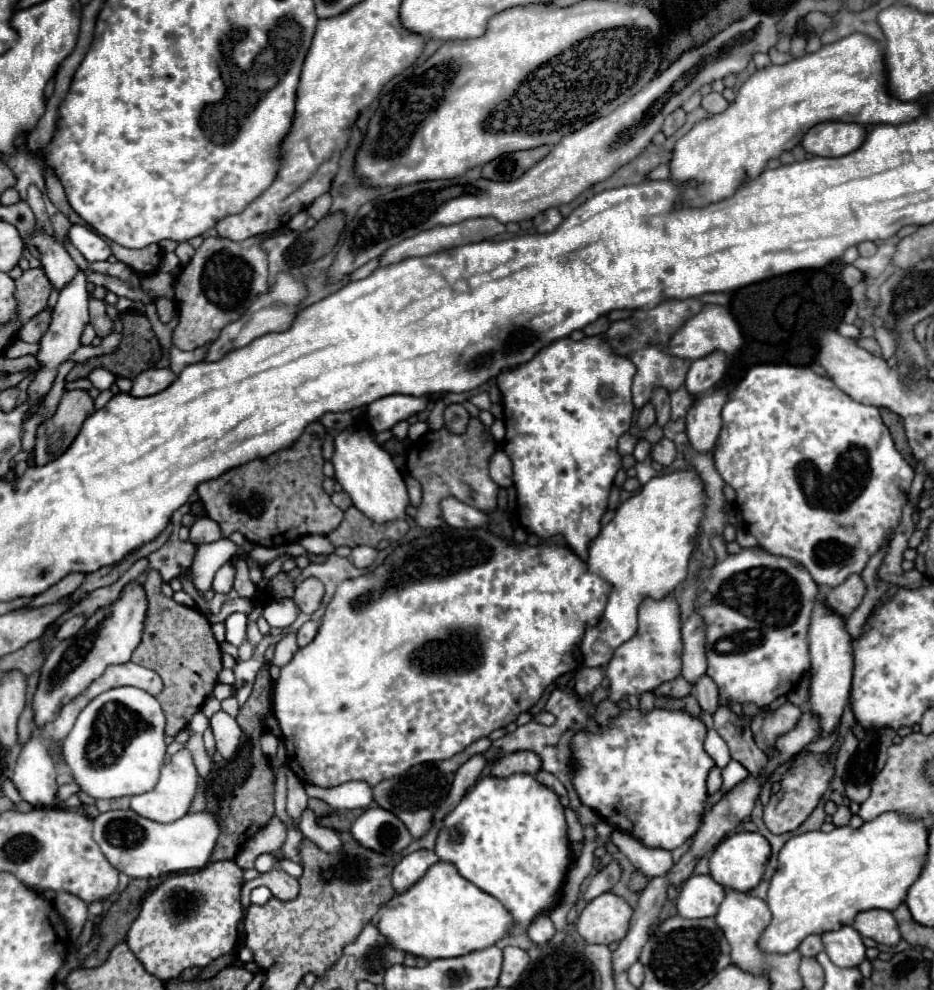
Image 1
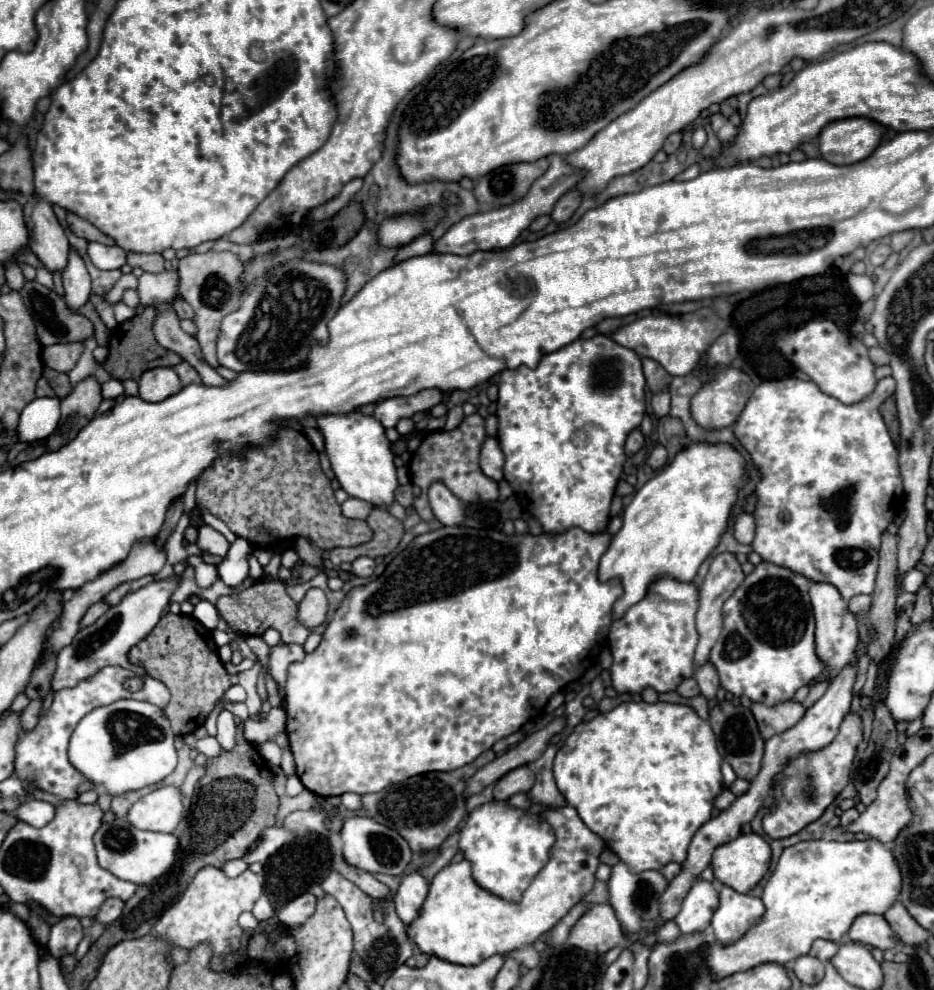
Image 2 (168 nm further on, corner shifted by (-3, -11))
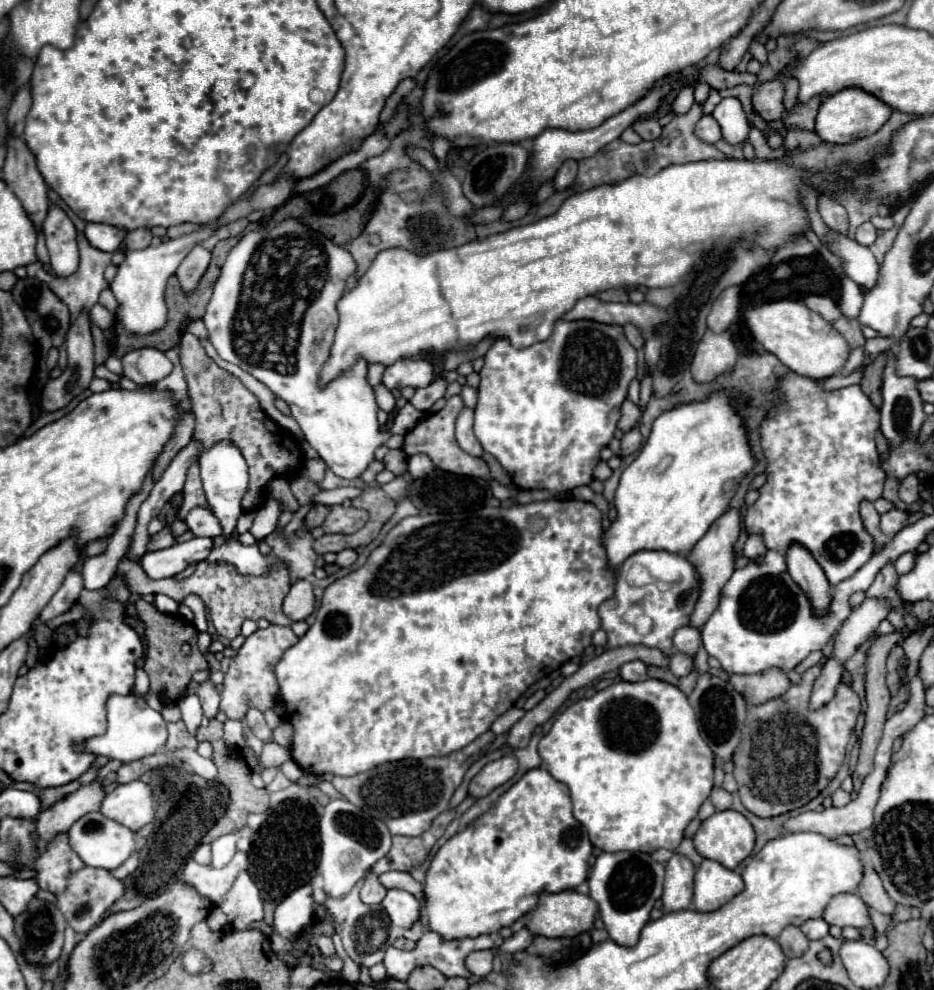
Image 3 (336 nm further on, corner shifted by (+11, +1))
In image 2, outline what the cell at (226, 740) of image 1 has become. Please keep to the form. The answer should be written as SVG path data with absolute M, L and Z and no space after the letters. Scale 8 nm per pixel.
M222 710L218 716L218 734L216 740L224 750L232 750L236 744L236 724L234 724L234 714L228 710Z

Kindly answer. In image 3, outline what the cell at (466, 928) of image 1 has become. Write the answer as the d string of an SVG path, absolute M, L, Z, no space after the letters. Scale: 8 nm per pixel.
M544 768L530 770L502 794L486 814L454 834L432 858L426 870L424 902L420 908L424 930L436 932L446 942L500 932L536 910L542 894L556 894L582 884L588 876L590 854L592 842L584 826L572 816L568 788L554 780Z

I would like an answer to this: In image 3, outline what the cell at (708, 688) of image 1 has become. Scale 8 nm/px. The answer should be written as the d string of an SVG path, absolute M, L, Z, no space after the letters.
M682 626L676 634L674 634L674 646L678 652L696 658L698 648L700 648L700 632L694 630L692 626Z

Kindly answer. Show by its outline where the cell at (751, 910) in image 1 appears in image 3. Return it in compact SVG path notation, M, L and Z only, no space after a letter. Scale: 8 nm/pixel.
M704 860L694 876L694 910L714 912L744 890L742 878L714 860Z

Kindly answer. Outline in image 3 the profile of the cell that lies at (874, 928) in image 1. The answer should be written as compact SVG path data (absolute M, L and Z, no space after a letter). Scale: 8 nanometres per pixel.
M838 894L830 900L824 910L824 920L828 924L846 928L872 928L872 920L868 916L868 906L862 902L858 894Z

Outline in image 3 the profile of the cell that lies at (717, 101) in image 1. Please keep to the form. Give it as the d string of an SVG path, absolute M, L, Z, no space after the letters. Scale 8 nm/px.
M702 116L700 122L696 124L696 134L698 138L702 138L704 142L708 144L714 144L722 138L722 130L720 130L720 124L714 120L714 116Z

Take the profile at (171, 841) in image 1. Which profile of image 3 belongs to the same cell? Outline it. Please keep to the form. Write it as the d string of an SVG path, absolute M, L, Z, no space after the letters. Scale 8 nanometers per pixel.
M90 812L86 816L82 816L80 820L76 820L70 830L70 846L72 850L82 858L82 862L86 866L94 866L94 868L104 868L104 870L114 870L118 868L122 862L126 862L126 858L132 852L138 852L142 848L142 840L136 838L136 832L122 826L116 820L106 818L102 812Z

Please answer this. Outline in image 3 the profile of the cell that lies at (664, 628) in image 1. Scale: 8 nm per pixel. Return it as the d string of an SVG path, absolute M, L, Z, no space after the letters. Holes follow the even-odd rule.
M638 552L632 554L626 564L620 566L616 576L614 596L604 600L598 614L602 620L602 630L608 632L606 648L618 646L648 646L660 648L664 656L674 654L672 638L678 628L686 626L698 600L698 574L694 566L684 556L674 556L666 552ZM634 564L642 566L642 572L648 574L648 584L630 586L628 572ZM644 620L644 630L642 630Z

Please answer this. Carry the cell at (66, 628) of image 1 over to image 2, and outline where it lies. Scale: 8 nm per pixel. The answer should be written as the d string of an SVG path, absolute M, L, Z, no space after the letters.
M100 600L100 602L92 604L92 606L88 608L88 612L84 614L84 618L82 618L82 626L90 626L90 624L94 624L94 622L96 622L108 608L110 608L110 604L108 604L106 600Z

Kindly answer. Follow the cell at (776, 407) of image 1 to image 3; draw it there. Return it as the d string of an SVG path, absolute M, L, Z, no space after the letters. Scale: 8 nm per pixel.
M786 372L778 378L776 390L784 396L784 402L774 406L760 424L760 446L766 456L768 478L758 490L758 500L746 510L744 528L748 534L758 534L768 550L786 552L792 544L802 544L822 566L830 584L836 586L838 582L848 580L874 554L874 542L862 526L858 508L862 500L880 498L886 480L886 472L880 468L876 452L880 414L860 386L824 390L822 382Z

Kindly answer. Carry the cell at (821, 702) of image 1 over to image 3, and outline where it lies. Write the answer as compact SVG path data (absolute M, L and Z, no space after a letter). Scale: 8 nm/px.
M792 544L786 550L786 564L788 564L788 572L790 572L792 580L808 596L814 616L828 614L830 600L832 600L832 586L830 586L824 570L814 560L814 556L804 546Z

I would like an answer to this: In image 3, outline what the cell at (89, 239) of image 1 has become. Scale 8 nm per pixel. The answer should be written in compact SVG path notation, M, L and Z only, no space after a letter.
M86 224L84 234L86 234L90 246L94 246L96 250L102 250L102 252L116 252L122 244L122 238L126 236L124 230L118 230L108 224Z

